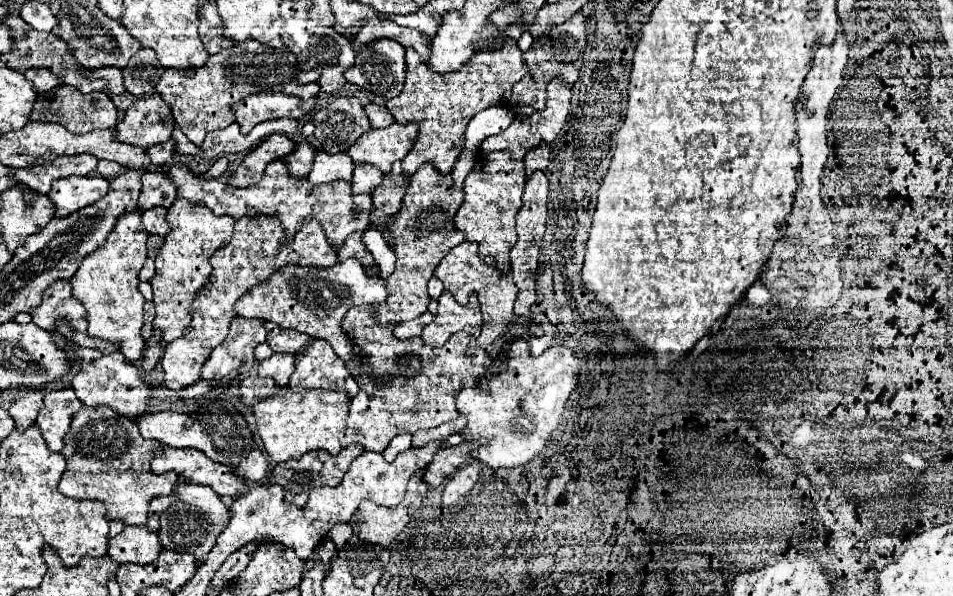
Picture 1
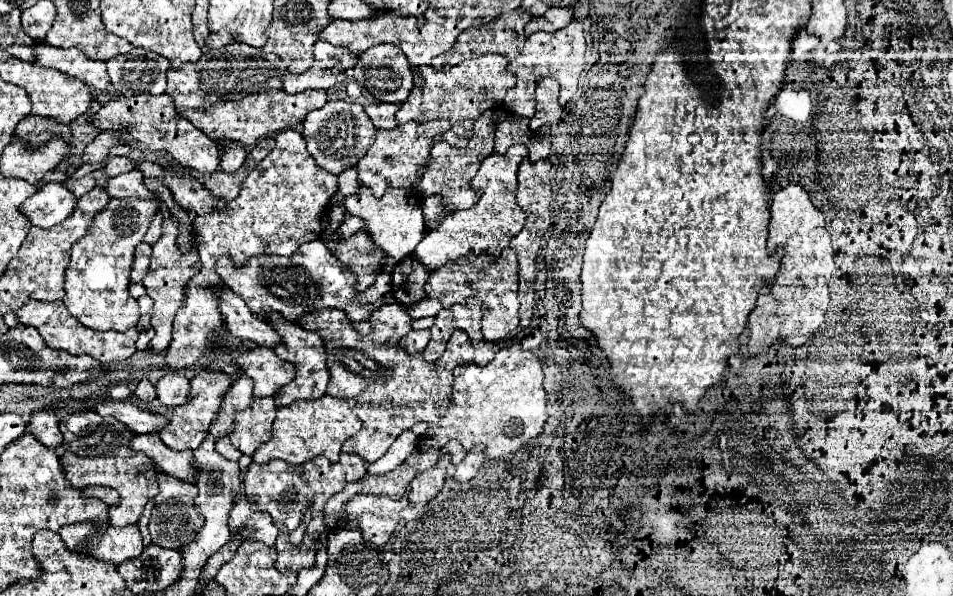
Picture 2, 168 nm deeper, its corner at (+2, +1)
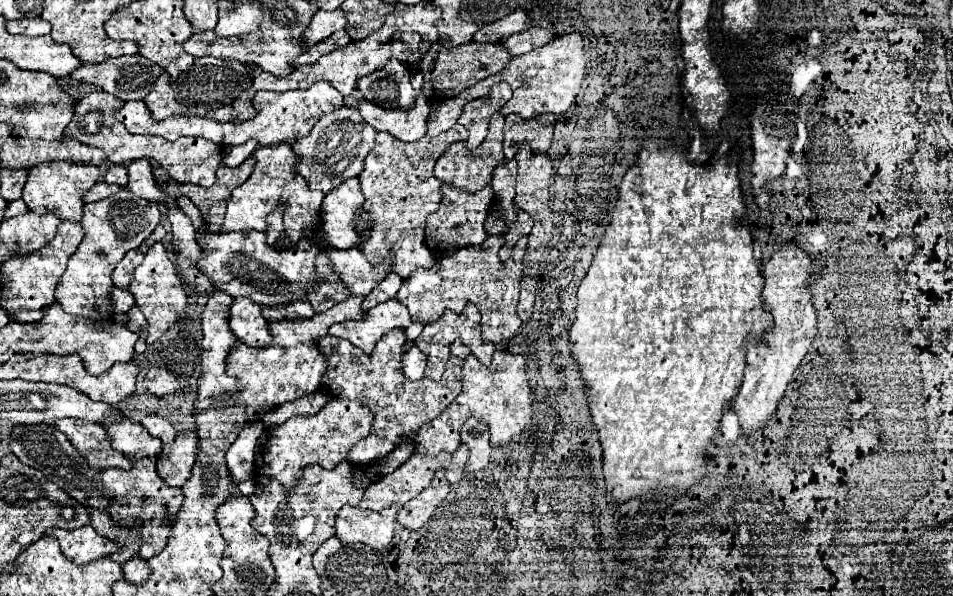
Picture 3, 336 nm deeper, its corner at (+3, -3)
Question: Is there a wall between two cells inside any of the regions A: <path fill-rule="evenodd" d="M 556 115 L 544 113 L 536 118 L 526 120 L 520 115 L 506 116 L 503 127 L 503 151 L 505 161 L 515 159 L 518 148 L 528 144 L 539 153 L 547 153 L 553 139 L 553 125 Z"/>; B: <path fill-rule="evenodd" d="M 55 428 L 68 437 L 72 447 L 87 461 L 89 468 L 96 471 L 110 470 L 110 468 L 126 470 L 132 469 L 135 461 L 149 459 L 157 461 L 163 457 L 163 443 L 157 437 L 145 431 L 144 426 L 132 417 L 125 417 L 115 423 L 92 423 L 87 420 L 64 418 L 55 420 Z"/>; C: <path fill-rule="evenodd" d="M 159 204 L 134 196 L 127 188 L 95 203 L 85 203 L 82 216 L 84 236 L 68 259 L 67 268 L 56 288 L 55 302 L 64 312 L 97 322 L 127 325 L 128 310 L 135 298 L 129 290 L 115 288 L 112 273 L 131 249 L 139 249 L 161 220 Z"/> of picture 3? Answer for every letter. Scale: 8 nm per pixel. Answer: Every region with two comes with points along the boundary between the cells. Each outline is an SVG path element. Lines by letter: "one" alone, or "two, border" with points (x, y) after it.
A: one
B: two, border (101, 424), (106, 429), (112, 446), (135, 460)
C: two, border (114, 287), (110, 294), (114, 309), (117, 312), (126, 313)

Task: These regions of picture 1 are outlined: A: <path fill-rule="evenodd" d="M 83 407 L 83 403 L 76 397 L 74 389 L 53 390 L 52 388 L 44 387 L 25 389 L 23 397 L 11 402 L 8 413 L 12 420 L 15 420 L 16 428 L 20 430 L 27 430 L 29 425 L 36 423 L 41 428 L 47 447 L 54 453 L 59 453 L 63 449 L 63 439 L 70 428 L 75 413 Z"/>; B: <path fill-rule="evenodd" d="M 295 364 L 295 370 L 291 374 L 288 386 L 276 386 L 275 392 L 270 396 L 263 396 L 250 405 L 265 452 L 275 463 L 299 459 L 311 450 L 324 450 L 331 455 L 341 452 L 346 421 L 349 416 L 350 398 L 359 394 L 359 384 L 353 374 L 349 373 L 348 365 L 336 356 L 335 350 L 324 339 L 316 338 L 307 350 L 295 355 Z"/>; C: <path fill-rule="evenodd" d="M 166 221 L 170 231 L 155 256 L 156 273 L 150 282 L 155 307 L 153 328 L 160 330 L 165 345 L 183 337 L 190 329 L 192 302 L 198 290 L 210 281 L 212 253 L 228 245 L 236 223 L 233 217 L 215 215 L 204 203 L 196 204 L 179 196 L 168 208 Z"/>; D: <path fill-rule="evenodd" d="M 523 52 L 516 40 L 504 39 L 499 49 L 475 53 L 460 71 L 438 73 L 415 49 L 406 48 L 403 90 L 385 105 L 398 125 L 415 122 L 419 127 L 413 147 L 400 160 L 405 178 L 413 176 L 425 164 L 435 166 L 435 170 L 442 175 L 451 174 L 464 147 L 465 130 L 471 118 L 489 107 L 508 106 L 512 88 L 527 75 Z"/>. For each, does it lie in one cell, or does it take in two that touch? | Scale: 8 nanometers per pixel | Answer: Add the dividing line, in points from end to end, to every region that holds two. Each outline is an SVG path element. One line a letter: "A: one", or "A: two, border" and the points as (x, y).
A: two, border (49, 388), (42, 398), (42, 405), (34, 422)
B: two, border (287, 386), (296, 391), (303, 388), (317, 387), (342, 390), (349, 398)
C: one
D: one

